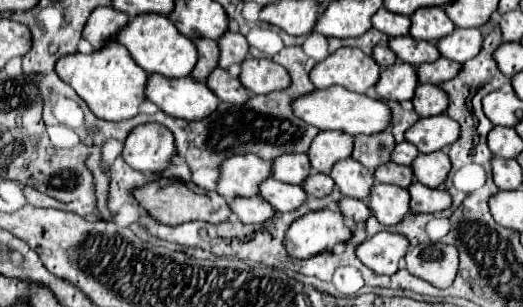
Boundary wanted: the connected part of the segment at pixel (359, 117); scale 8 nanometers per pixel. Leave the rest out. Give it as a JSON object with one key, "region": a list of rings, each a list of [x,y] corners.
{"region":[[[342,86],[314,90],[310,96],[302,96],[302,100],[294,102],[294,114],[302,118],[306,124],[312,124],[320,130],[340,130],[352,136],[380,134],[392,128],[392,110],[384,100],[376,100],[366,94],[356,94]]]}

